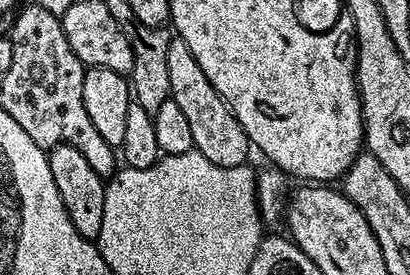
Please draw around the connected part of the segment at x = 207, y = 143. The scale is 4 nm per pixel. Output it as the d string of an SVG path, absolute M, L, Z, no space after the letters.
M176 35L171 36L168 43L168 83L170 100L184 110L184 116L192 126L194 149L204 155L204 159L216 163L216 167L240 167L247 164L246 156L252 153L252 146L244 127L240 127L236 115L232 115L216 87L208 83L208 75L204 75L200 63L196 63L192 51L188 51L188 43Z

